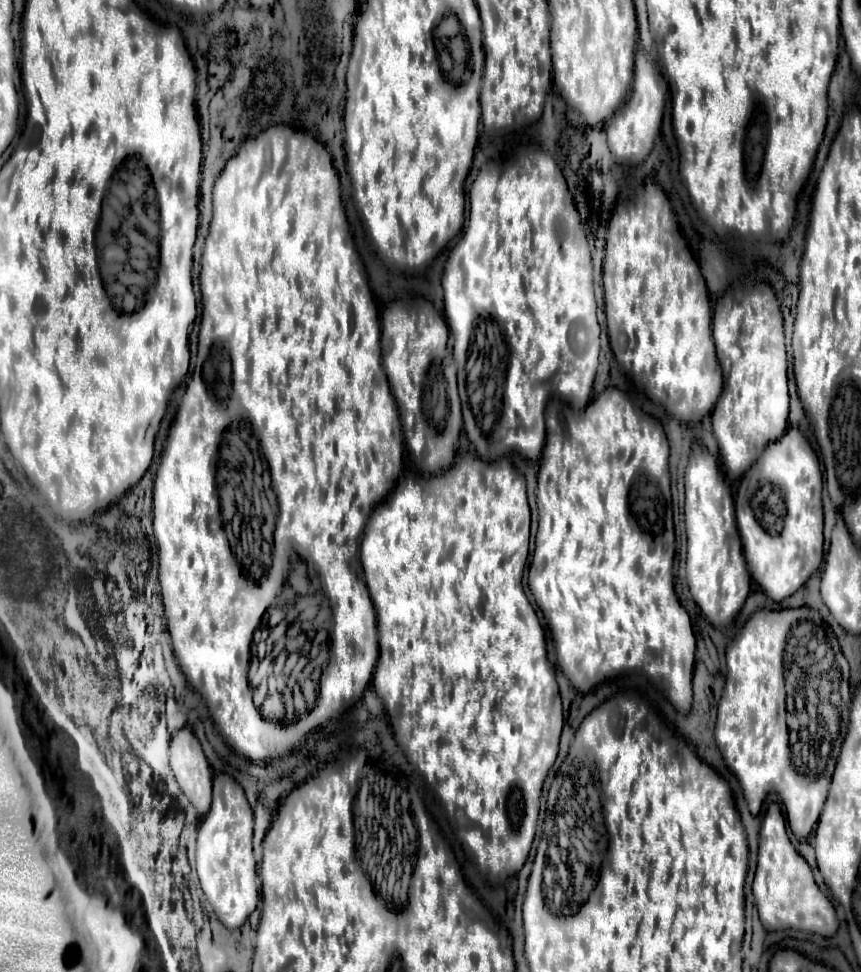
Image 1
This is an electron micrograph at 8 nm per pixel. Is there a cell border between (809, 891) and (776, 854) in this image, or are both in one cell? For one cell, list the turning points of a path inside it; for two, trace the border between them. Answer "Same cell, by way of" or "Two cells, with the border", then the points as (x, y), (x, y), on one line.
Same cell, by way of (788, 853)

